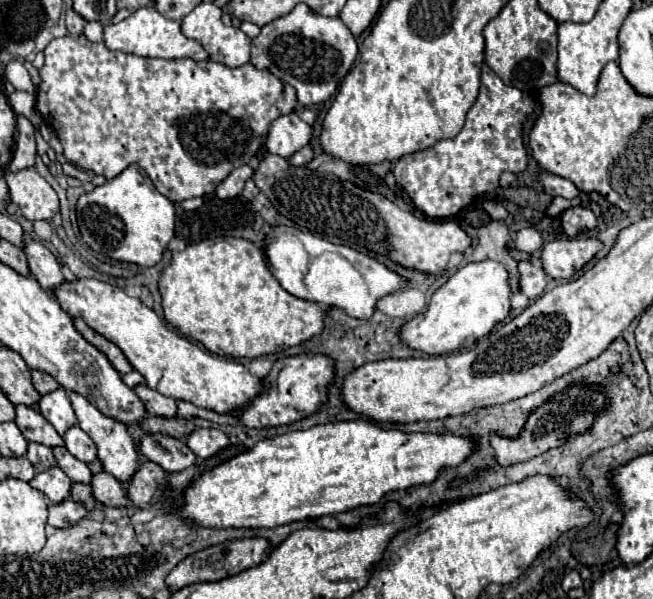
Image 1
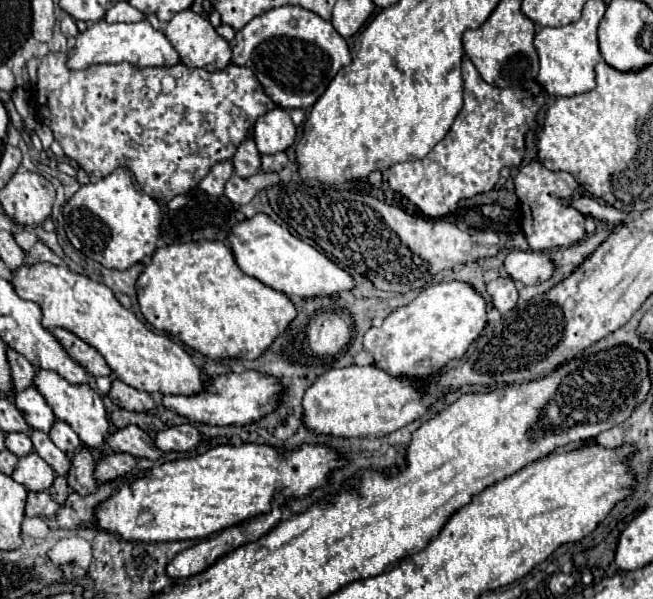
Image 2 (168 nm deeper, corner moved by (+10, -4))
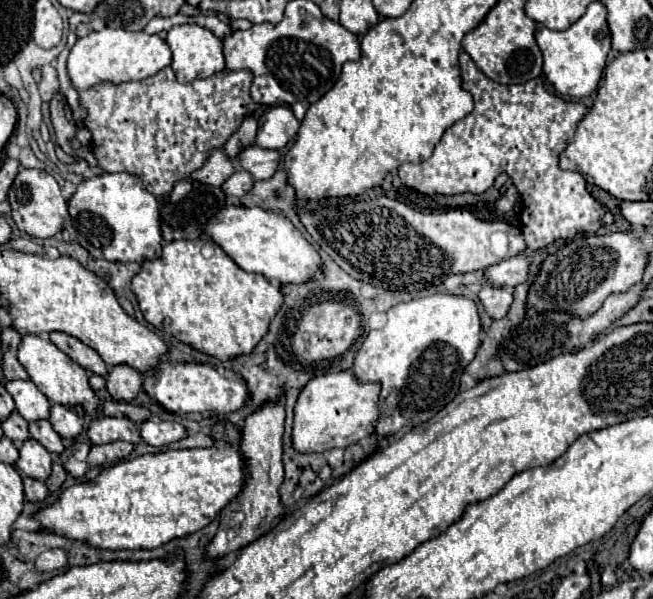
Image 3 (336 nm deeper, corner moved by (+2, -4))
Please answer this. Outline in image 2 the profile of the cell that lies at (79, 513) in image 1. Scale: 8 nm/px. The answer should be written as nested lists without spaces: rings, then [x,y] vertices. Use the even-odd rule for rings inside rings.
[[[28,491],[28,499],[26,499],[26,515],[28,517],[38,517],[38,515],[56,515],[58,511],[58,503],[52,501],[52,497],[46,491]]]

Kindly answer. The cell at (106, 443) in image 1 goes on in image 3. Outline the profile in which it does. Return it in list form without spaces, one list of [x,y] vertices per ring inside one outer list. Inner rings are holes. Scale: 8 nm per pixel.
[[[24,335],[18,349],[18,361],[24,365],[34,385],[50,399],[50,403],[58,403],[64,407],[80,405],[90,419],[94,419],[100,413],[100,399],[96,391],[90,387],[88,373],[78,363],[74,363],[66,353],[54,347],[54,343],[44,341],[38,335]]]

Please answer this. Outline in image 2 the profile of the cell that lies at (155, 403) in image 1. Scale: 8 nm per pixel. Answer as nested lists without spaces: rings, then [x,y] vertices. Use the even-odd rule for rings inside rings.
[[[112,379],[112,389],[108,397],[112,403],[116,403],[120,409],[126,411],[150,411],[154,407],[150,393],[138,391],[120,379]]]

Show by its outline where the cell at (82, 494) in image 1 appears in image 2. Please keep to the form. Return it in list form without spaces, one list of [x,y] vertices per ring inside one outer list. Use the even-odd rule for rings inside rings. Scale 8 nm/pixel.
[[[56,475],[54,483],[48,487],[48,493],[50,497],[56,501],[56,503],[64,503],[66,497],[68,497],[68,483],[66,483],[66,477],[64,475]]]

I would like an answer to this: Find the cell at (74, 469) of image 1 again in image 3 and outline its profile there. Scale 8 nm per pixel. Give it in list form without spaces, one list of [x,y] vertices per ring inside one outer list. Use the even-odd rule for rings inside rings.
[[[44,419],[30,423],[30,437],[36,439],[50,453],[58,453],[60,455],[66,449],[62,437],[52,429],[50,421],[44,421]]]

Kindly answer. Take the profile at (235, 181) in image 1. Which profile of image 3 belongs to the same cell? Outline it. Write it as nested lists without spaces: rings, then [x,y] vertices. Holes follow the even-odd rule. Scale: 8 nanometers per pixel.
[[[214,151],[214,155],[210,155],[210,159],[206,161],[206,167],[196,171],[192,177],[196,181],[204,183],[204,185],[220,187],[232,173],[234,173],[234,165],[226,157],[226,153],[224,151]]]

